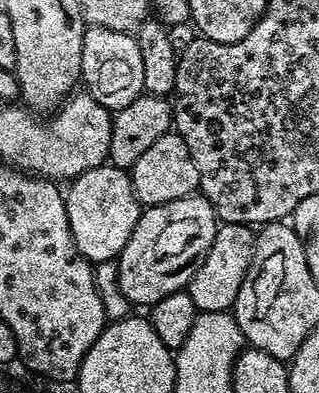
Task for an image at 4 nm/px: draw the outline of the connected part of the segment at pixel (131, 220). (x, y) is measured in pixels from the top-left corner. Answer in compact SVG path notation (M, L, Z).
M103 164L72 179L68 183L69 190L67 186L64 191L67 224L71 226L75 248L90 264L114 261L123 244L131 240L131 232L135 232L143 207L135 196L129 175L128 169Z

